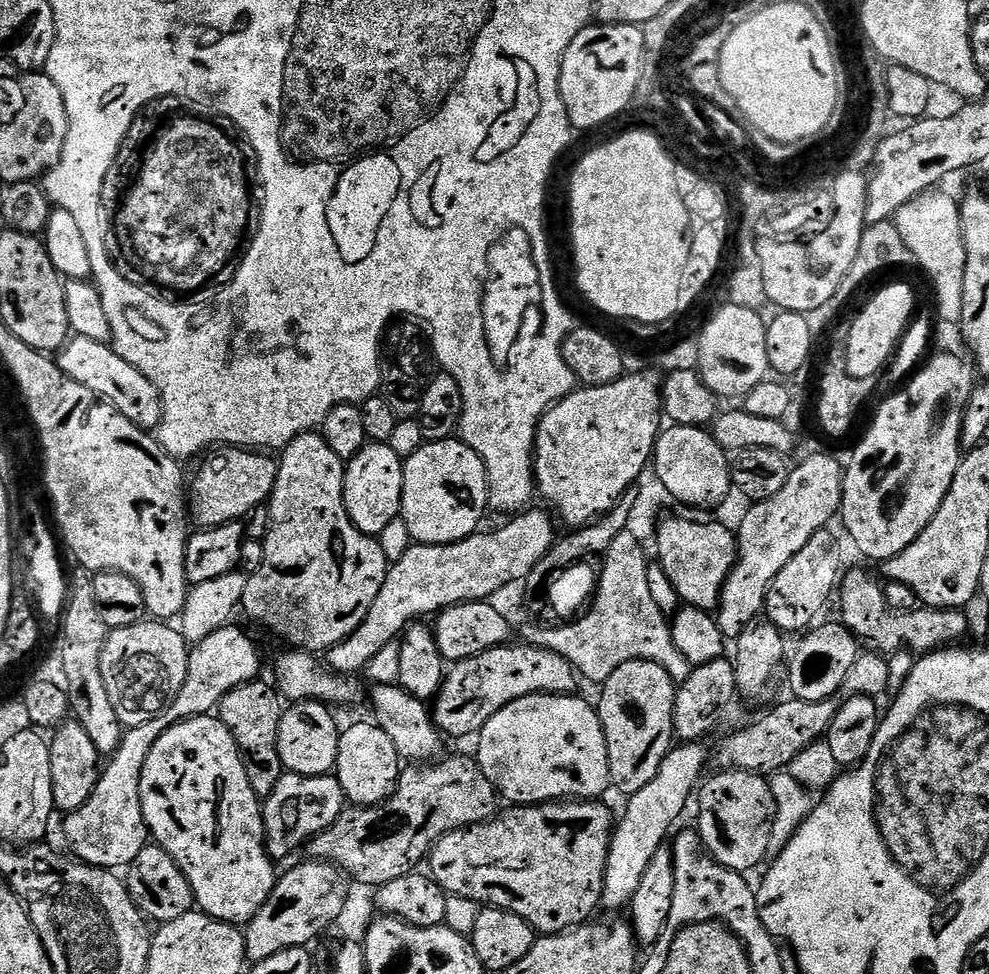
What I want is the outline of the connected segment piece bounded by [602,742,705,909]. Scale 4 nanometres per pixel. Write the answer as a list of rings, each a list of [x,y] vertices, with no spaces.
[[[684,742],[673,747],[662,762],[654,782],[650,782],[650,786],[642,786],[642,790],[627,797],[628,809],[625,810],[621,820],[619,817],[612,833],[612,844],[608,847],[602,901],[605,909],[607,907],[627,909],[631,905],[638,885],[642,883],[642,874],[646,874],[646,866],[650,866],[650,858],[654,858],[654,854],[665,845],[669,839],[668,831],[671,830],[672,823],[683,814],[688,799],[691,796],[693,799],[701,783],[700,771],[704,768],[704,746],[700,742]]]

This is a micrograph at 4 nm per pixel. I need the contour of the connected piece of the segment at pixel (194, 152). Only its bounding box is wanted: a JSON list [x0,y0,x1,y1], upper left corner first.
[116,120,254,292]

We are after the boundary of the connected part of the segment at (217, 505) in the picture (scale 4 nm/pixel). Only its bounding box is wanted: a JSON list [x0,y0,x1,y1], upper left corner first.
[188,446,279,530]

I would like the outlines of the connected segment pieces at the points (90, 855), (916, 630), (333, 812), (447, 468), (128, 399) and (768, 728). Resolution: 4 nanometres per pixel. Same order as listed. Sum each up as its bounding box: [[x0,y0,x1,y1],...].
[[64,626,260,870],[838,568,968,654],[263,771,346,862],[402,439,489,544],[58,336,164,430],[715,698,839,774]]

